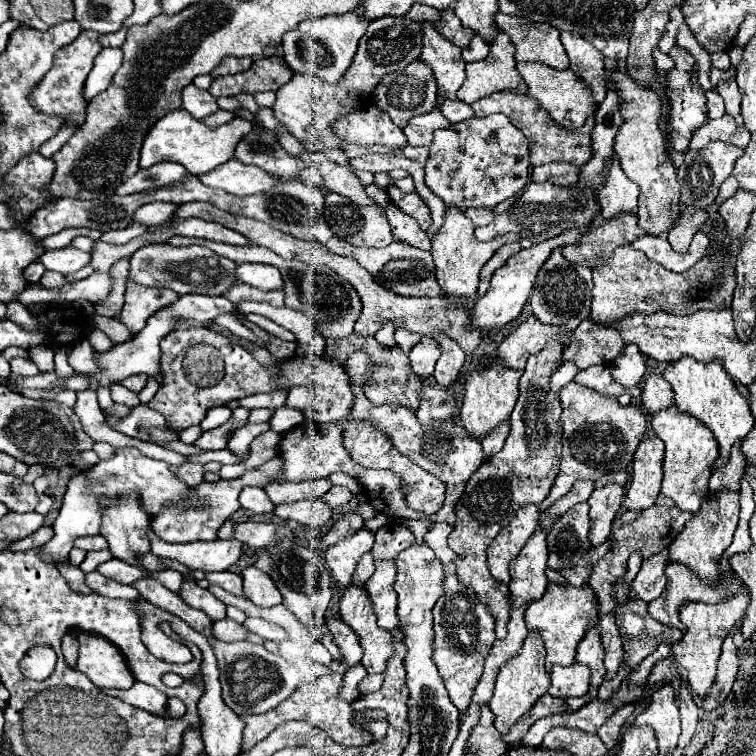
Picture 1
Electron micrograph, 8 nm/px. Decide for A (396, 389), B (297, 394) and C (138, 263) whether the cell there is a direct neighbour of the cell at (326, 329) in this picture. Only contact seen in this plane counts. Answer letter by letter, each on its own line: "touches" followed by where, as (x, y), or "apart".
A: touches (340, 339)
B: apart
C: touches (206, 248)

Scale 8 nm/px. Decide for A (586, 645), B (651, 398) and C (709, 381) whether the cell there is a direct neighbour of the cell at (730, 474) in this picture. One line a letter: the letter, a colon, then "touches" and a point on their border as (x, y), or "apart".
A: apart
B: apart
C: touches (729, 455)

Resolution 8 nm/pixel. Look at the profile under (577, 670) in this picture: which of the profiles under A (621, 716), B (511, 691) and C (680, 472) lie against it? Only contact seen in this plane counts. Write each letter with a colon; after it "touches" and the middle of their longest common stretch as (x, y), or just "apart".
A: apart
B: touches (549, 680)
C: apart

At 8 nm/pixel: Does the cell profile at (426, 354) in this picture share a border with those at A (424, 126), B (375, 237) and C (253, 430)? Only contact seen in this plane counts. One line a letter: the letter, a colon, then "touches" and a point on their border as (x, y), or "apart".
A: apart
B: apart
C: apart

